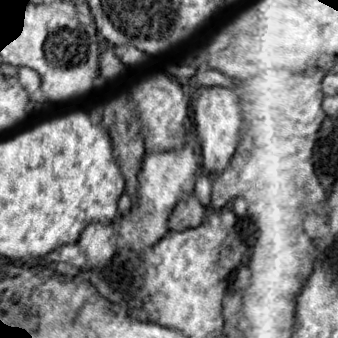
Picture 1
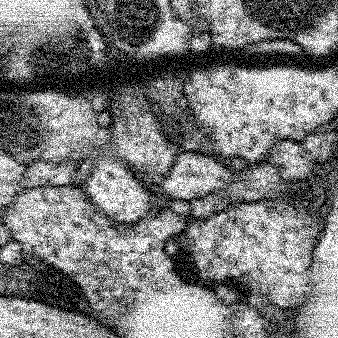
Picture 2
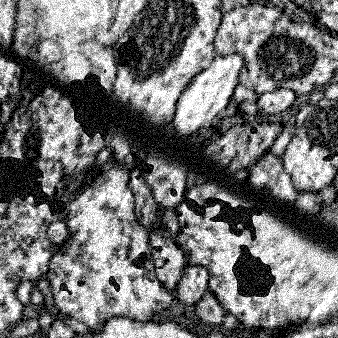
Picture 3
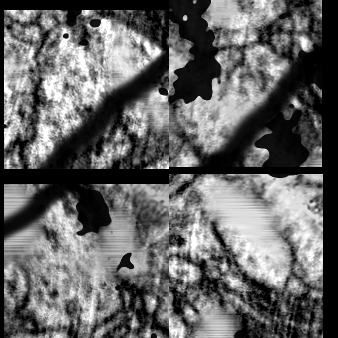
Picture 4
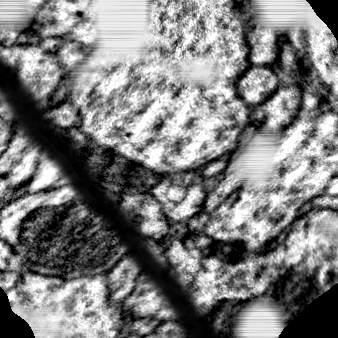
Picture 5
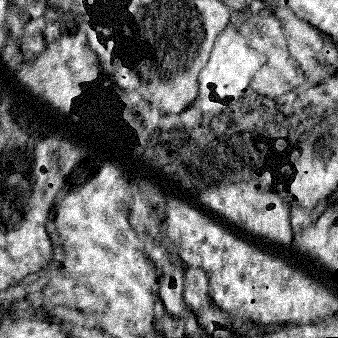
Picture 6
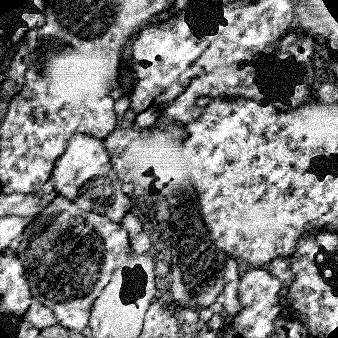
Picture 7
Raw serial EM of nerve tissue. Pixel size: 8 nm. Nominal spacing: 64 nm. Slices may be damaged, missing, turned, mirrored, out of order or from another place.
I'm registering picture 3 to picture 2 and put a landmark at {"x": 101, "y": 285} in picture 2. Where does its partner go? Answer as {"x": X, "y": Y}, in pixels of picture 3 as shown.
{"x": 50, "y": 109}

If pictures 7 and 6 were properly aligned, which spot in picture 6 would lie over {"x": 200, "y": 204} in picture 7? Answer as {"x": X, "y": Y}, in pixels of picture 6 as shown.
{"x": 205, "y": 189}

